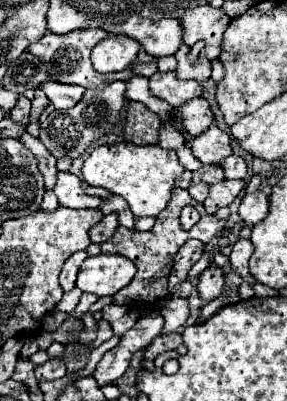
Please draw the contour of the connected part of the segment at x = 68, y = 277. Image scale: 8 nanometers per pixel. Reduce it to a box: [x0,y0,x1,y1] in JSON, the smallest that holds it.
[59,251,87,292]

